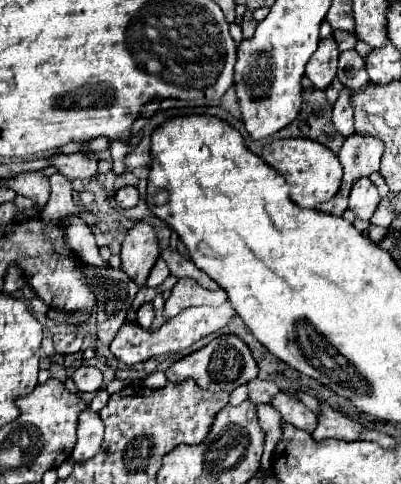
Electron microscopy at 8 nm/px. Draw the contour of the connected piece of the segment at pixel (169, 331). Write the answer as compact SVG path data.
M224 303L220 307L192 307L182 311L180 315L176 315L174 319L168 319L160 329L156 331L148 331L144 327L140 327L138 323L132 321L124 321L124 325L120 327L118 335L112 339L110 343L110 351L116 359L134 365L134 363L142 363L150 357L158 357L164 353L178 353L178 349L188 349L194 341L202 339L208 333L214 333L218 329L222 329L234 315L234 307L230 303Z

